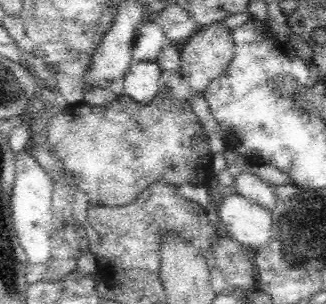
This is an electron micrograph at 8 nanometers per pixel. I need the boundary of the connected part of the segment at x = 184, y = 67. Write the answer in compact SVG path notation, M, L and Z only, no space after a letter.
M218 22L209 26L201 26L185 41L180 50L180 72L189 82L192 94L204 94L205 88L213 79L218 79L231 64L235 51L235 42L232 31L224 24Z

